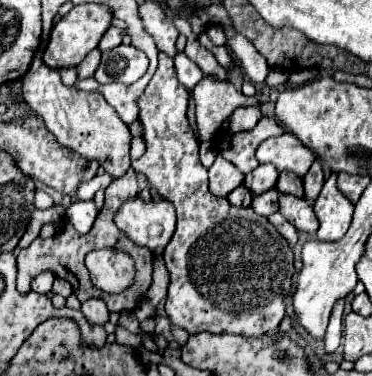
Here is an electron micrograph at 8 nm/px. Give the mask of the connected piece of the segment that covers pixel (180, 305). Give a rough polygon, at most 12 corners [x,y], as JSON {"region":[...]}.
{"region":[[162,59],[136,173],[172,201],[166,315],[272,333],[296,275],[266,217],[208,191],[190,91]]}

